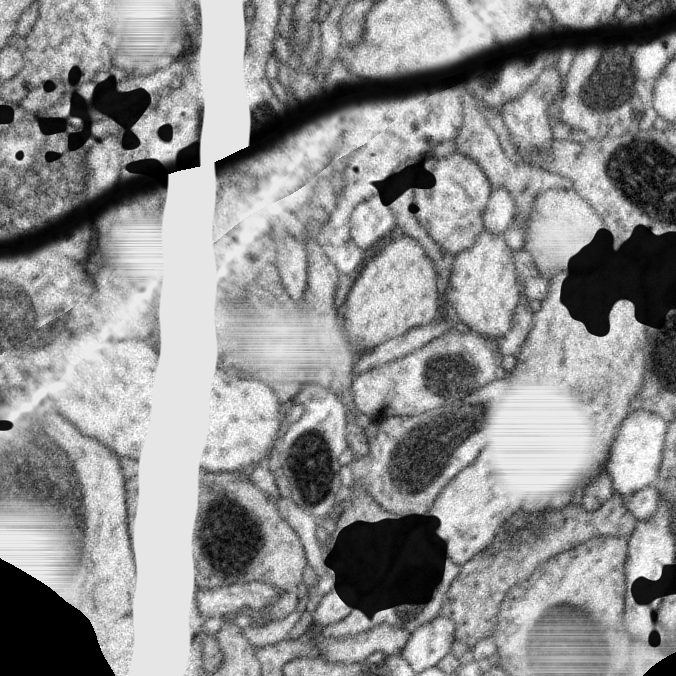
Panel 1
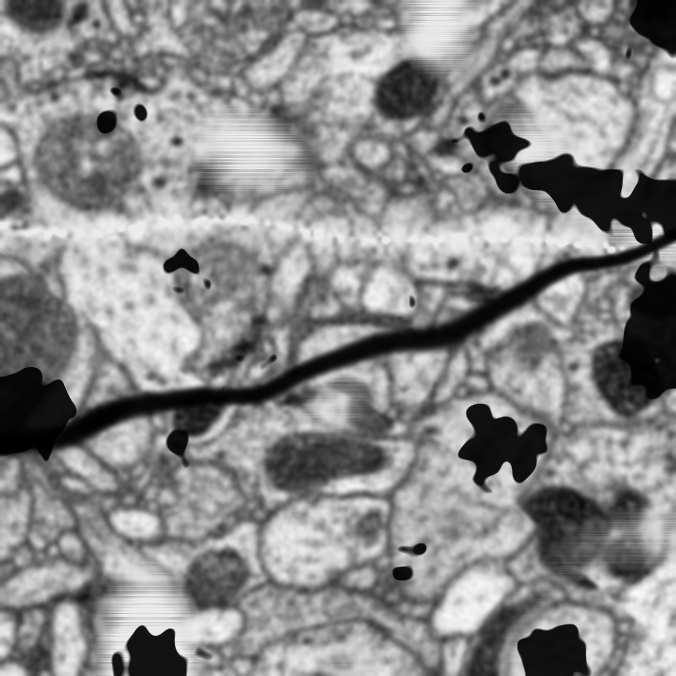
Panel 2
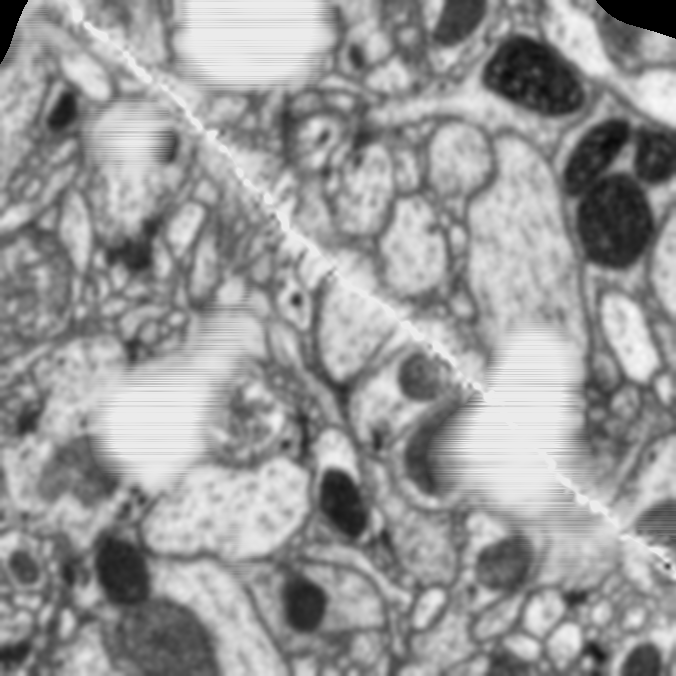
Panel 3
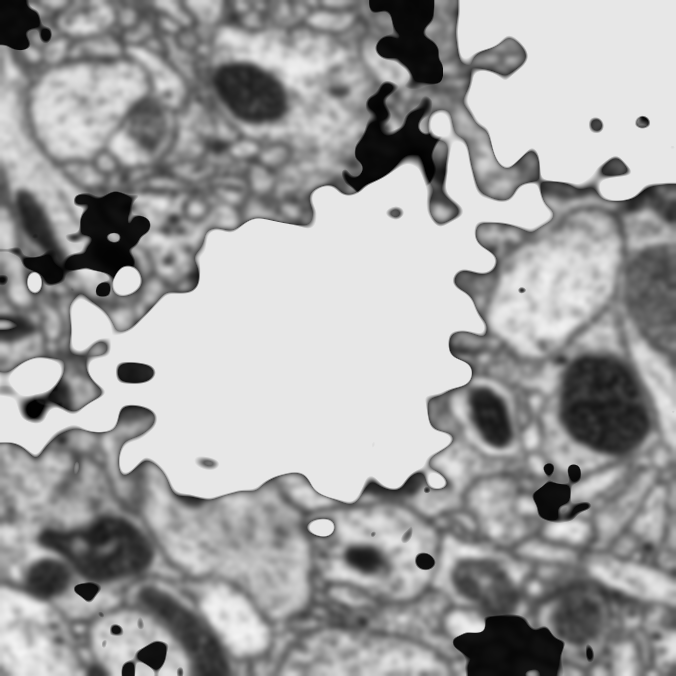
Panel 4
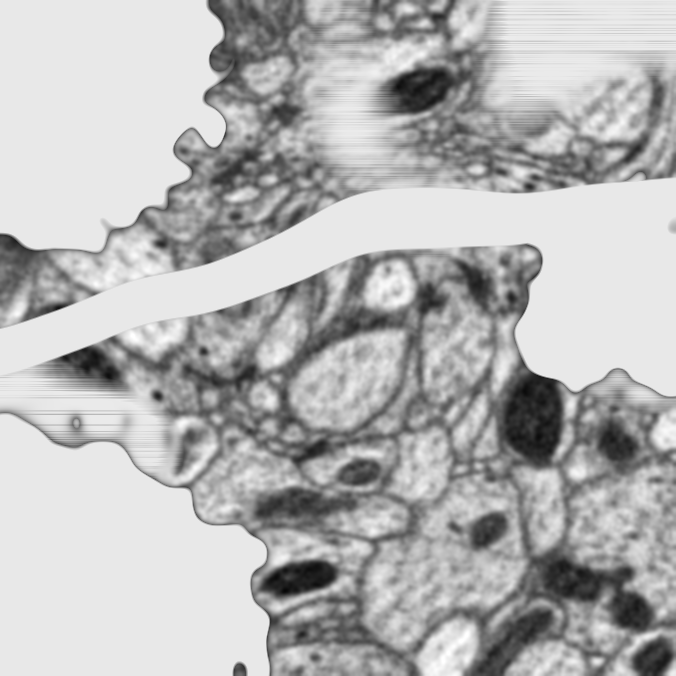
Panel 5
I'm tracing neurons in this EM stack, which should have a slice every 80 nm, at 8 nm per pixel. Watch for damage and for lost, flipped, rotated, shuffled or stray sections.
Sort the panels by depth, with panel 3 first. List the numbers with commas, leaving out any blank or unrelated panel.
3, 1, 2, 4, 5

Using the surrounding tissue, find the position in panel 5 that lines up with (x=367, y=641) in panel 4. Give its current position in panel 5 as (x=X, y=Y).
(x=307, y=650)

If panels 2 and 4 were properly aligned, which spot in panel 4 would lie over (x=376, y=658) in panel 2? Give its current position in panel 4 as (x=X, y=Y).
(x=320, y=666)

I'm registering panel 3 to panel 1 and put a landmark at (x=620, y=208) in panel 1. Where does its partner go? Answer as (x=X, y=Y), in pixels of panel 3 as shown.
(x=507, y=114)

